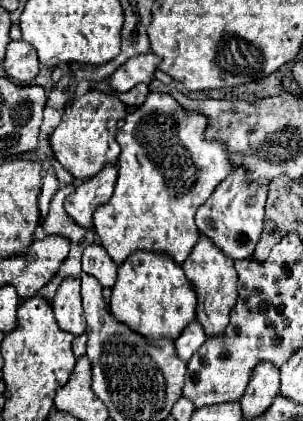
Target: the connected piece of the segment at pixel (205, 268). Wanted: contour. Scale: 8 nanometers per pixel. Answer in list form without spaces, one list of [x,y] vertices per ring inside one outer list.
[[[200,234],[196,246],[192,248],[190,256],[182,264],[182,270],[196,288],[196,294],[198,294],[196,316],[198,316],[206,336],[224,334],[224,330],[228,326],[228,314],[234,308],[236,298],[238,298],[238,292],[236,292],[238,276],[236,276],[232,258],[228,258],[222,250],[216,250],[216,246],[212,246],[212,242],[208,242],[208,238],[202,238],[202,234]]]

